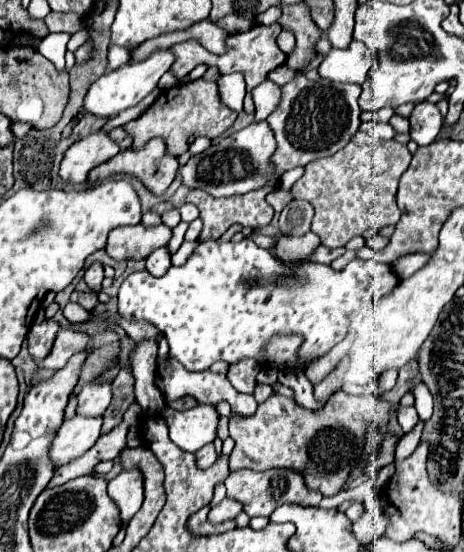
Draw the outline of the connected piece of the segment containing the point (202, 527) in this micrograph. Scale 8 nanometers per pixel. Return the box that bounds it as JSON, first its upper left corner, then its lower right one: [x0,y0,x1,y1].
[189,508,235,534]

